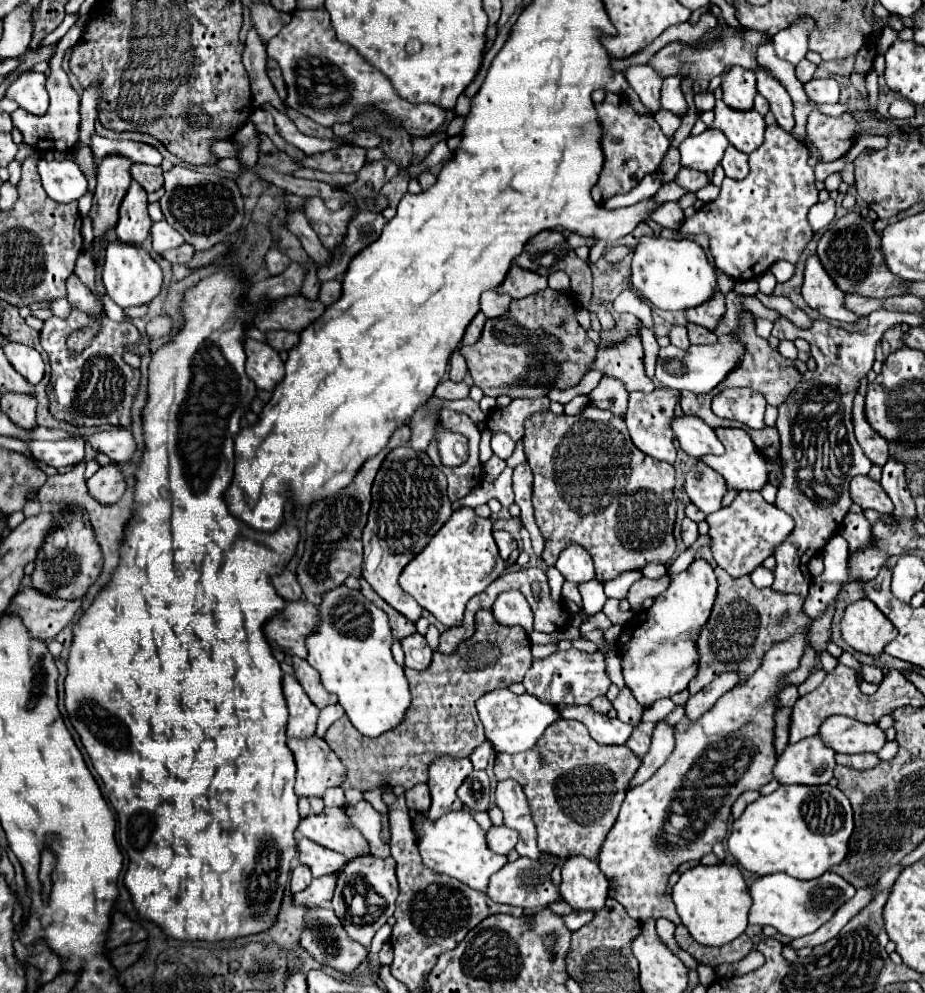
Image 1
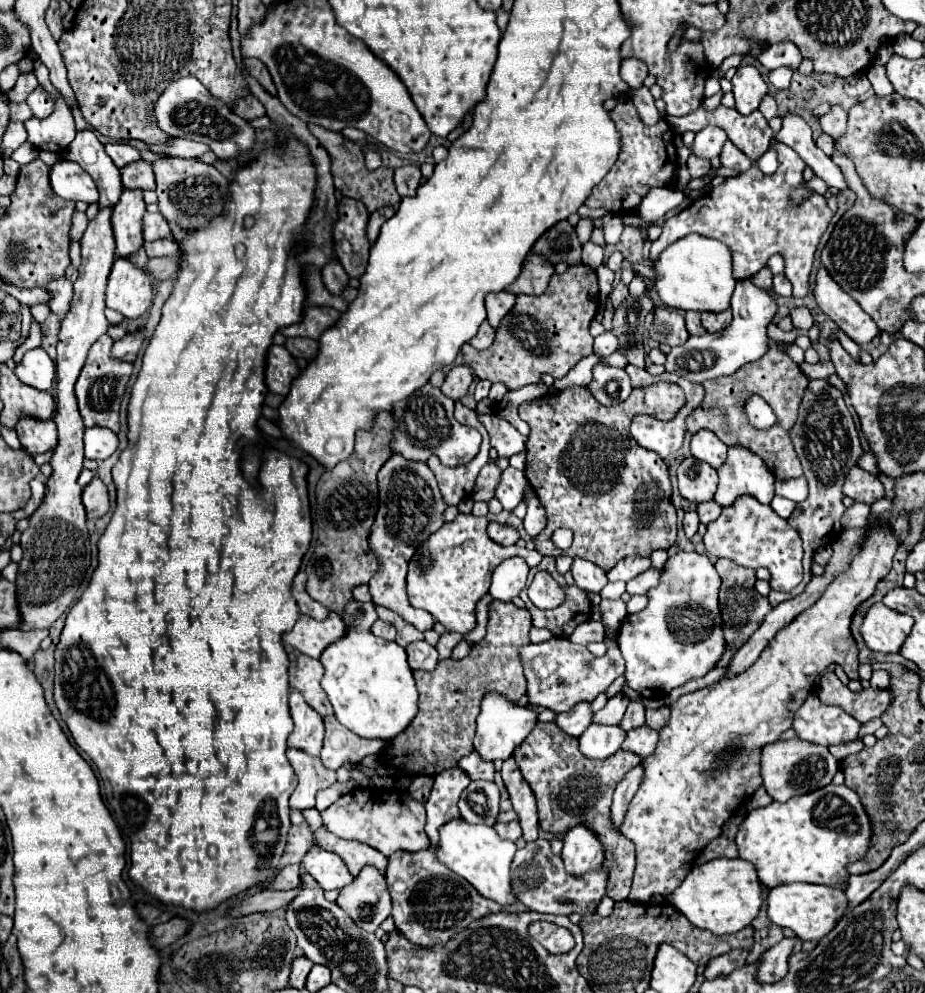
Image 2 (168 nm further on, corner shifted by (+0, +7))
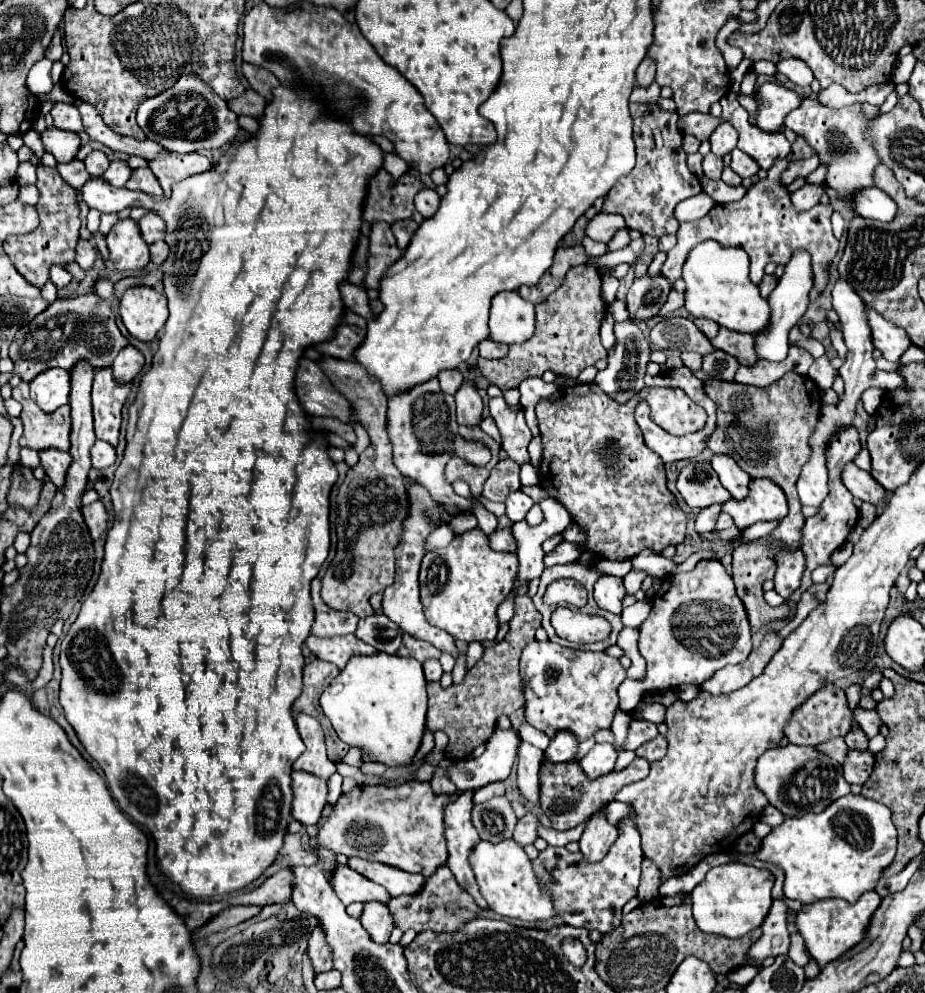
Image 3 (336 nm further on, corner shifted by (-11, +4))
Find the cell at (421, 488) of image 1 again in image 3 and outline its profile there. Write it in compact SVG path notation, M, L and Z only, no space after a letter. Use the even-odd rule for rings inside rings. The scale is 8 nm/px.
M412 483L408 487L408 495L410 495L410 515L408 515L408 521L404 523L404 535L402 535L402 541L400 545L396 547L396 581L394 585L390 585L386 591L384 591L384 601L382 601L382 611L388 619L392 619L404 633L416 637L416 639L422 639L422 641L428 641L430 645L434 645L436 649L444 651L444 653L450 653L454 659L458 659L458 649L454 645L454 637L448 635L446 631L438 629L438 627L432 627L428 625L428 621L424 619L424 613L422 613L422 603L420 603L420 595L418 595L418 571L420 571L420 561L424 557L424 541L426 537L434 531L434 525L424 517L424 511L426 509L432 509L436 507L436 503L430 499L428 491L418 485L418 483Z

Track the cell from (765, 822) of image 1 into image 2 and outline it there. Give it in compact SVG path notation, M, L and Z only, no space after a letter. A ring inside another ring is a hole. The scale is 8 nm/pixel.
M829 784L821 790L813 790L805 796L791 798L789 802L777 802L773 800L767 806L755 808L747 814L743 824L739 826L737 838L735 838L739 858L751 862L759 874L759 880L767 884L769 888L781 884L781 882L813 882L813 884L845 884L847 864L855 862L865 856L869 844L871 844L871 826L869 818L859 802L859 796L843 786Z

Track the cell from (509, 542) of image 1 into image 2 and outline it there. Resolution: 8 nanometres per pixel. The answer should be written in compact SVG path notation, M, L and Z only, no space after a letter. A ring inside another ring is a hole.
M489 522L487 534L489 534L491 540L495 540L501 546L511 546L511 544L515 544L519 540L519 532L513 526L499 524L499 522Z

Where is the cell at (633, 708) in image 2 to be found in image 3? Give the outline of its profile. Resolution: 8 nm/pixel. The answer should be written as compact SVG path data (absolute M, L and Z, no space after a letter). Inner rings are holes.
M632 721L628 727L628 737L626 741L620 745L620 749L638 749L642 743L656 739L658 737L658 729L654 723L650 721Z

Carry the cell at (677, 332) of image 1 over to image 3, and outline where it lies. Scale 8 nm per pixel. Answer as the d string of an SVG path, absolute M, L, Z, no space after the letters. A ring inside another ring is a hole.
M684 317L662 319L654 329L650 329L650 343L664 349L664 351L696 351L700 355L712 353L714 347L708 337Z

